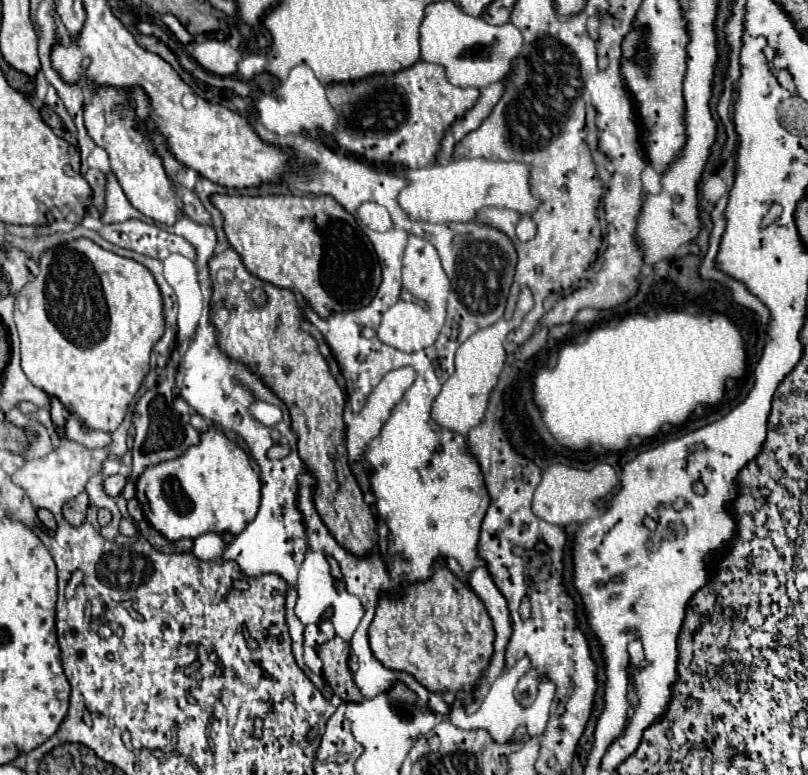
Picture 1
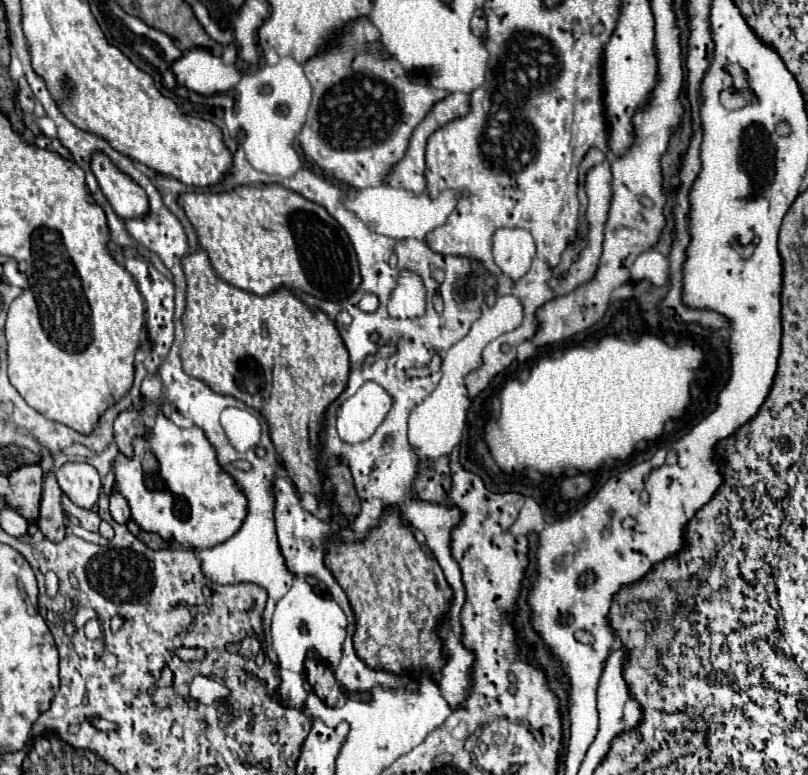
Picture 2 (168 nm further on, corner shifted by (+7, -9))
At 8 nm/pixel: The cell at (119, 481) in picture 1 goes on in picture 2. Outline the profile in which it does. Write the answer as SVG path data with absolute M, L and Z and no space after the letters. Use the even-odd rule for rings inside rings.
M65 463L57 473L59 489L79 507L91 509L99 499L101 477L89 463Z

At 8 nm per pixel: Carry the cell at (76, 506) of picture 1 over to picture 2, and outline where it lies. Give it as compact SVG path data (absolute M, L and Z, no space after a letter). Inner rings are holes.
M53 471L43 473L43 495L39 503L39 517L35 525L49 541L61 541L65 537L65 513L61 507L61 489Z

